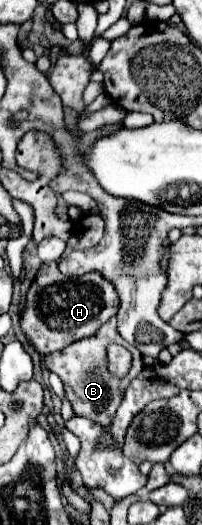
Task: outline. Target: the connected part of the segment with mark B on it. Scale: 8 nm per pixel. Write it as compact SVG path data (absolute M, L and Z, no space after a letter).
M110 318L106 324L102 324L102 328L94 336L84 338L84 340L76 340L64 350L48 354L44 360L48 370L62 378L64 388L66 388L66 398L70 400L74 412L80 416L86 416L98 424L104 424L104 426L114 420L114 414L116 414L116 408L120 406L124 390L128 388L130 380L134 376L138 376L138 372L144 368L142 354L132 344L126 344L126 348L132 352L132 372L130 372L130 376L124 376L124 378L112 376L108 372L108 360L106 360L106 348L110 344L124 346L124 338L116 330L116 318Z

